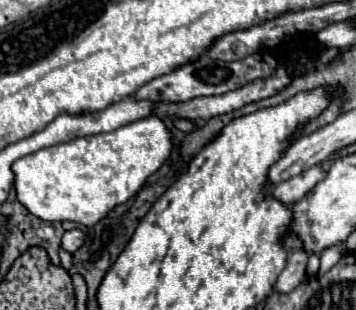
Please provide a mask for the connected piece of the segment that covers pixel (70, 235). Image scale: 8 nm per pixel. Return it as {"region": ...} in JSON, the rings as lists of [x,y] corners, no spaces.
{"region":[[[69,229],[65,231],[63,235],[63,241],[61,241],[61,247],[67,251],[67,253],[75,253],[85,241],[85,233],[81,229]]]}

